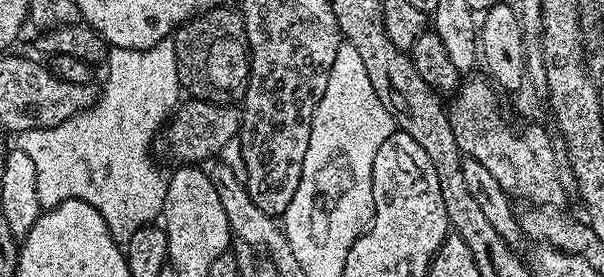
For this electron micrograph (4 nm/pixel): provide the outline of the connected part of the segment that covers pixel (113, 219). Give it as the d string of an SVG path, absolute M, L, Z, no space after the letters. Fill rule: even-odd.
M173 39L161 40L156 46L140 50L121 49L122 68L114 64L110 68L110 81L101 89L98 103L78 116L60 122L51 128L33 128L21 133L20 147L36 166L36 194L43 209L54 208L65 200L88 202L104 218L115 240L124 242L146 224L153 224L162 216L166 197L167 177L150 157L150 143L154 135L163 131L172 113L179 107L178 67Z

